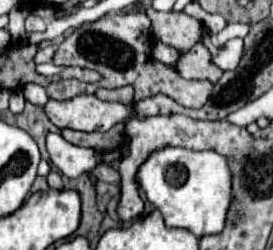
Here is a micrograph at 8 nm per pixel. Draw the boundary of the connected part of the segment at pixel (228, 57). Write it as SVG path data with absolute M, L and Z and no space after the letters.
M234 38L228 40L222 48L218 58L214 60L222 70L236 70L236 66L240 64L240 58L244 54L244 40L242 38Z

